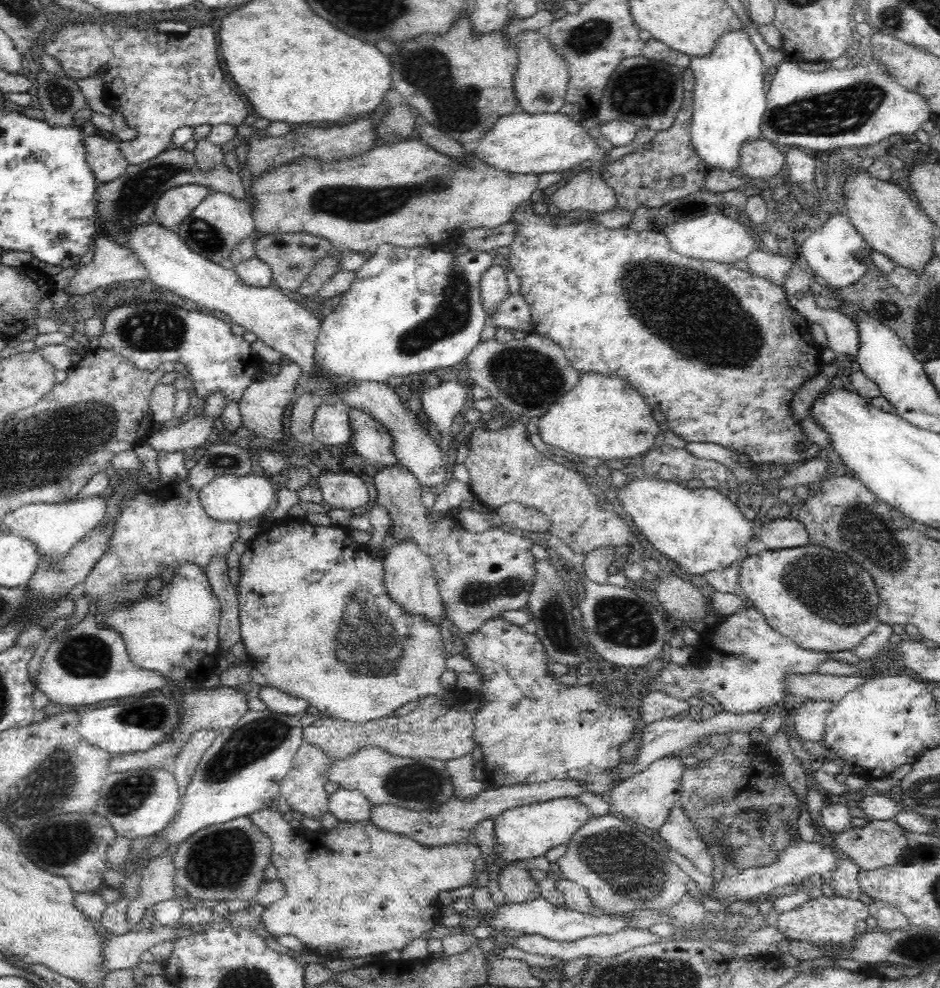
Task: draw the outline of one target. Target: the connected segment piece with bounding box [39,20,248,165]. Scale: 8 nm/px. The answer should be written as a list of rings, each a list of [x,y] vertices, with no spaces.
[[[128,20],[121,23],[62,25],[55,35],[44,38],[39,49],[56,58],[65,74],[75,80],[94,76],[100,66],[107,64],[107,71],[103,74],[104,102],[120,112],[128,126],[138,132],[133,140],[121,143],[121,151],[128,164],[142,164],[168,150],[174,130],[182,126],[196,128],[200,124],[210,124],[212,127],[231,124],[237,127],[244,123],[248,110],[224,79],[218,60],[218,40],[212,28],[199,26],[188,33],[175,35],[159,31],[156,27],[139,31],[137,26],[138,22]]]

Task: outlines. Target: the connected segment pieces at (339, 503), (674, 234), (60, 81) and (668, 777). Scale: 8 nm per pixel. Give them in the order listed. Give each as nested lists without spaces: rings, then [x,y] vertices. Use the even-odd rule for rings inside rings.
[[[328,471],[318,477],[317,484],[323,501],[330,504],[331,508],[353,511],[360,506],[367,507],[370,500],[366,483],[350,471]]]
[[[722,213],[706,214],[696,220],[678,222],[678,224],[669,225],[661,232],[666,235],[672,251],[690,259],[711,260],[734,265],[738,260],[745,260],[757,249],[757,240],[751,234],[750,228],[746,228],[737,219],[732,220]]]
[[[45,69],[36,73],[32,80],[46,124],[66,128],[73,126],[72,116],[88,104],[78,85],[72,79],[58,77]]]
[[[676,756],[660,758],[652,762],[643,772],[614,784],[606,799],[613,810],[620,812],[621,817],[626,817],[646,829],[658,830],[666,823],[670,810],[678,805],[685,770],[682,760]]]

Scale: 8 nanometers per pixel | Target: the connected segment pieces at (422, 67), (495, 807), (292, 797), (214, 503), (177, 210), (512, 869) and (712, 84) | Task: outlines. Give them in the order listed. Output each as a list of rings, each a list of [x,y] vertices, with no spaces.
[[[467,10],[463,13],[454,24],[452,28],[446,32],[446,34],[420,34],[412,40],[406,40],[404,44],[398,44],[398,48],[402,48],[400,54],[388,54],[388,59],[392,63],[391,70],[391,84],[396,89],[396,92],[400,96],[405,97],[408,106],[410,106],[415,112],[426,118],[434,128],[443,131],[446,136],[449,136],[452,140],[460,142],[462,145],[466,142],[474,142],[474,140],[480,140],[488,128],[492,128],[500,116],[506,116],[508,113],[514,113],[518,111],[518,101],[516,101],[516,95],[514,95],[514,72],[516,72],[516,66],[518,66],[518,49],[511,43],[511,39],[507,38],[504,33],[504,29],[490,32],[490,34],[475,34],[471,27],[470,16],[471,12]]]
[[[572,779],[549,780],[530,784],[513,784],[494,789],[486,788],[476,798],[466,798],[466,800],[460,800],[453,795],[442,806],[438,806],[434,810],[426,810],[426,812],[414,812],[413,810],[406,810],[394,804],[372,805],[370,822],[382,831],[408,837],[428,848],[434,848],[434,846],[450,846],[452,843],[466,841],[473,829],[480,822],[486,819],[493,819],[509,808],[523,807],[558,797],[577,797],[579,794],[585,795],[584,787],[578,781]]]
[[[306,742],[302,743],[302,747],[296,752],[292,762],[292,769],[279,784],[279,794],[290,806],[290,810],[300,812],[304,817],[312,818],[320,821],[322,816],[329,812],[328,796],[329,793],[324,789],[326,786],[326,772],[335,762],[330,759],[322,748],[313,746]]]
[[[225,474],[216,476],[200,490],[199,499],[205,513],[218,522],[239,524],[258,523],[260,516],[274,502],[276,485],[272,478],[264,476],[238,476]]]
[[[194,183],[166,190],[158,200],[151,223],[168,228],[170,231],[176,230],[209,193],[210,190],[204,185]]]
[[[512,861],[506,864],[498,873],[497,882],[506,903],[525,903],[541,896],[540,887],[530,876],[524,861]]]
[[[740,28],[724,32],[710,54],[694,57],[688,67],[695,80],[689,130],[693,149],[707,166],[708,174],[714,168],[739,173],[742,144],[762,139],[760,126],[767,108],[762,59],[747,30]]]

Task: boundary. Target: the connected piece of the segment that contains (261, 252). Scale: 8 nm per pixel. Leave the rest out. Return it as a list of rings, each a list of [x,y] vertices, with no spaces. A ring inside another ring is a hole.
[[[304,232],[268,234],[255,239],[255,257],[270,266],[274,285],[292,295],[296,294],[306,276],[312,272],[316,261],[333,252],[335,249],[328,239]]]

